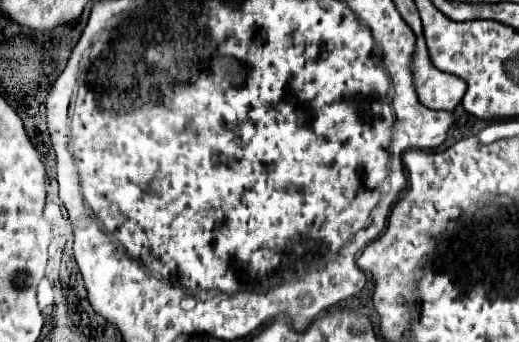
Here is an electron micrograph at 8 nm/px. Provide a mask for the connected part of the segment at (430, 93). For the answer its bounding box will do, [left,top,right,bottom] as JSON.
[414,35,466,111]

